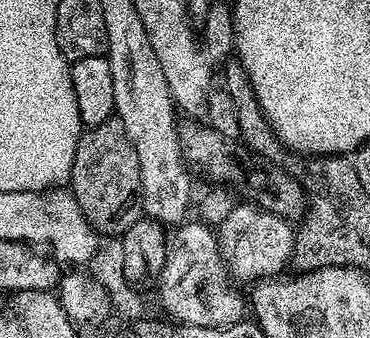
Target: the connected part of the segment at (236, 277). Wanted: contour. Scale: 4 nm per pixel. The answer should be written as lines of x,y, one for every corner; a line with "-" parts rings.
240,202
234,210
230,210
230,214
226,214
226,218
218,226
218,239
220,254
228,265
231,279
236,282
259,282
285,271
292,257
296,234
289,221
270,214
264,208
257,208
255,203

